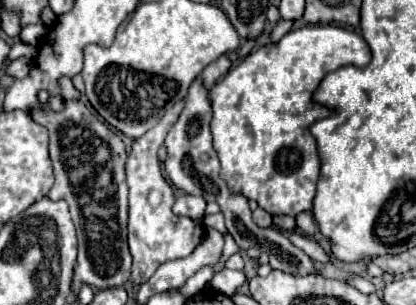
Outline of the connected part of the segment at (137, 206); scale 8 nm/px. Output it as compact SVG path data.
M179 100L179 104L173 104L163 114L161 122L155 128L151 128L143 138L137 138L133 142L133 148L127 158L125 170L127 170L127 186L129 186L129 250L133 256L131 278L135 284L147 282L161 264L189 256L205 236L201 226L197 226L189 218L181 218L171 212L175 196L169 182L163 178L161 164L157 158L157 150L163 144L175 120L179 118L183 106L185 106L185 100Z

